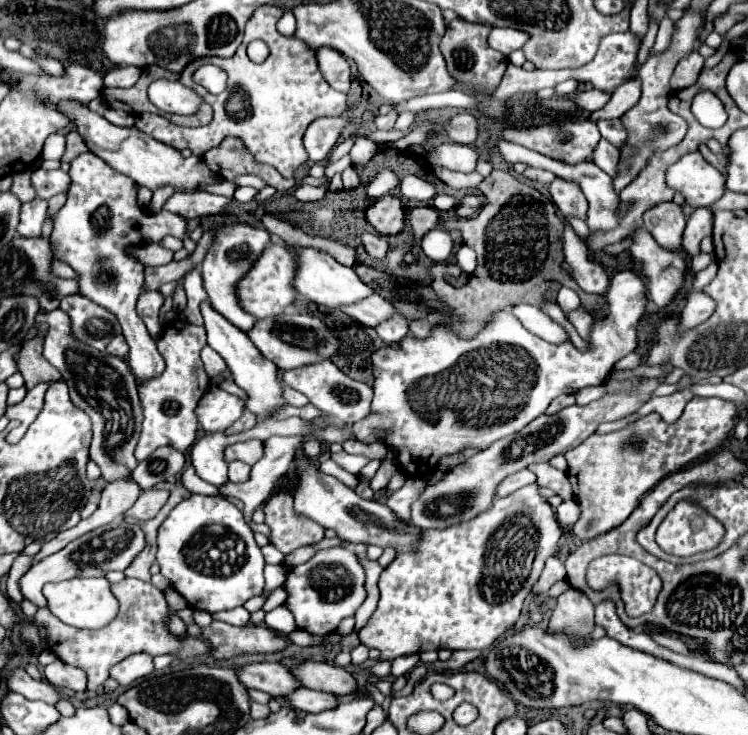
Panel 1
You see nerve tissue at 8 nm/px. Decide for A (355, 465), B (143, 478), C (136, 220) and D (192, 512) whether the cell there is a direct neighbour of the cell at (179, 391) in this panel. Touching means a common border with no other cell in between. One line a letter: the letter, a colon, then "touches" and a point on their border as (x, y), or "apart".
A: apart
B: touches (160, 447)
C: touches (162, 370)
D: apart

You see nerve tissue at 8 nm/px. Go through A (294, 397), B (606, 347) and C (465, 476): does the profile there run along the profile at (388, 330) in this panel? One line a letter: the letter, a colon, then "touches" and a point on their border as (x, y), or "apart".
A: apart
B: touches (396, 342)
C: apart

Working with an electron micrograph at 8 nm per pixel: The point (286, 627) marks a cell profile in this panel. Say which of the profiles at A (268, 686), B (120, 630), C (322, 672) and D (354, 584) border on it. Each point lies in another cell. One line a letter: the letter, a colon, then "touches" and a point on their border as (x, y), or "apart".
A: apart
B: touches (274, 629)
C: apart
D: touches (292, 615)

